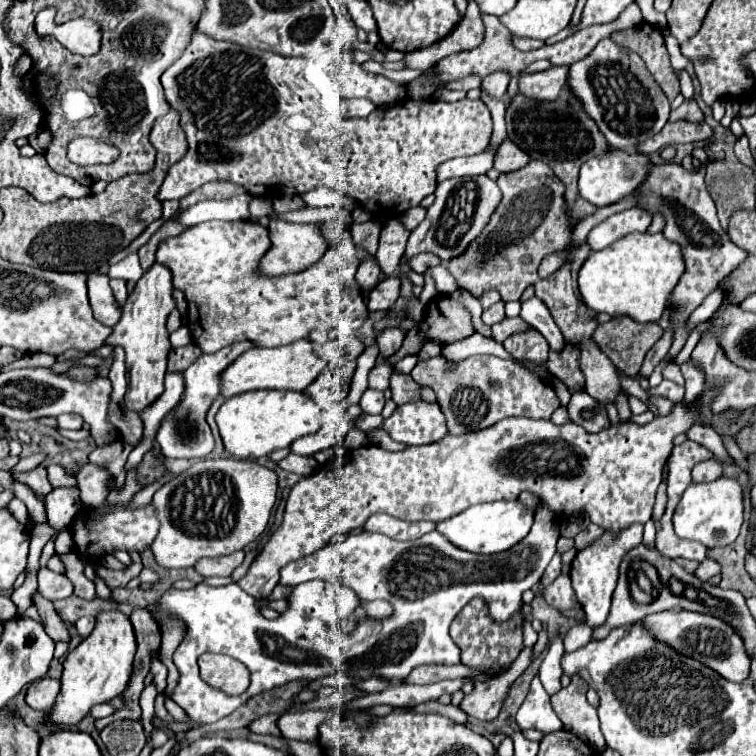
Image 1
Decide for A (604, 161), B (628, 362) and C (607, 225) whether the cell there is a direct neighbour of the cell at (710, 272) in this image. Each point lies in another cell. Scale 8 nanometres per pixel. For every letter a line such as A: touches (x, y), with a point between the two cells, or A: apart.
A: touches (643, 179)
B: touches (647, 351)
C: touches (644, 210)

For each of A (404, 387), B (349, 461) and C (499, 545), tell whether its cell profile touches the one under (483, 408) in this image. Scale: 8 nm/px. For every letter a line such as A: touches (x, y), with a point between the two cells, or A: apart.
A: touches (414, 379)
B: touches (498, 421)
C: apart

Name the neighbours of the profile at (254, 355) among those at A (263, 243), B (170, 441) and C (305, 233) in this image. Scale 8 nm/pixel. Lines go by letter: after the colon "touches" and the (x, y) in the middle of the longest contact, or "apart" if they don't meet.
A: touches (282, 345)
B: touches (231, 363)
C: apart

